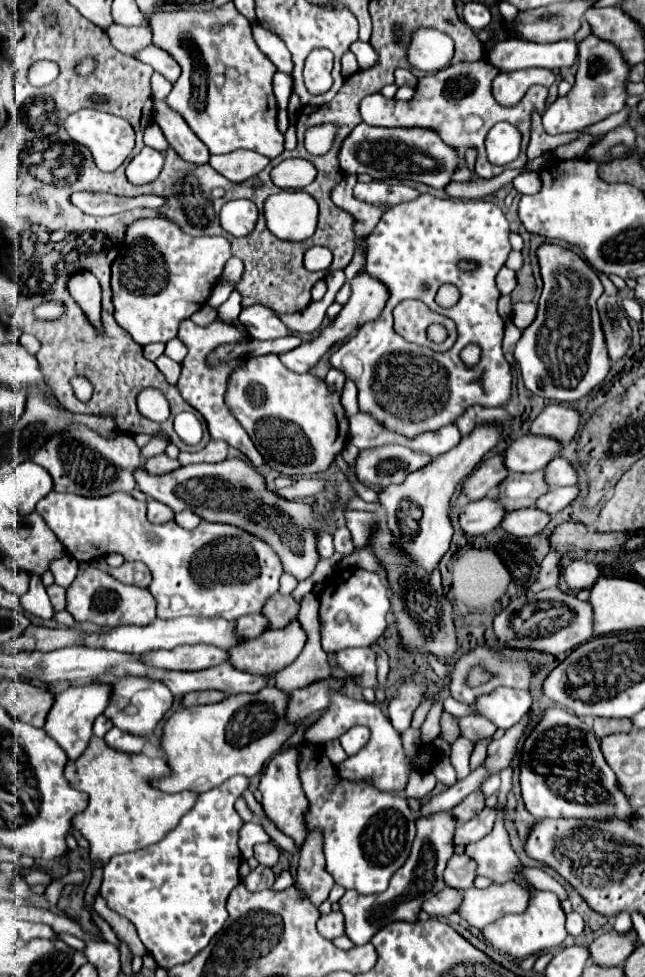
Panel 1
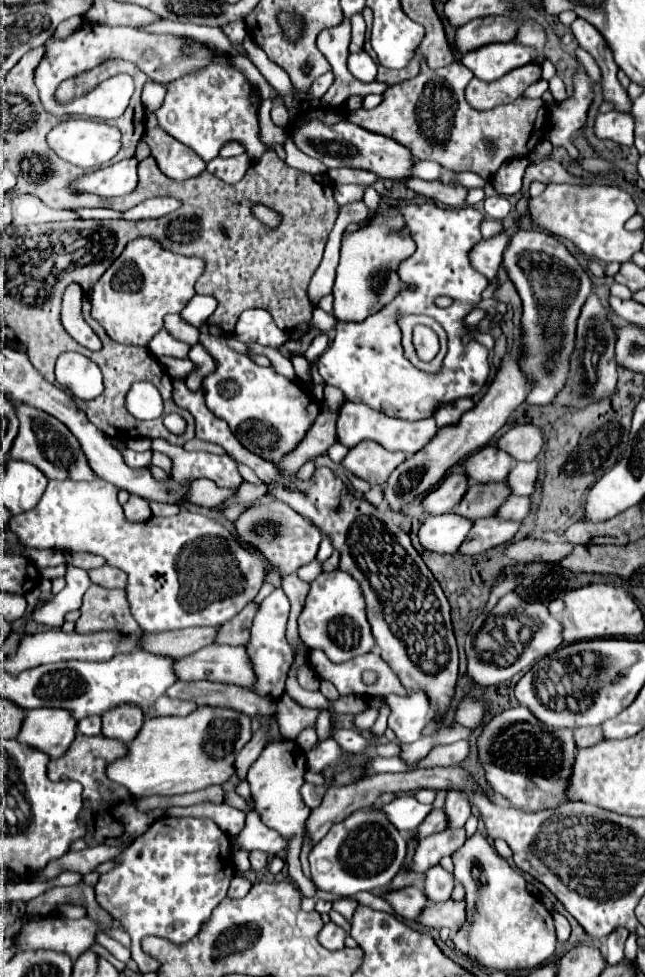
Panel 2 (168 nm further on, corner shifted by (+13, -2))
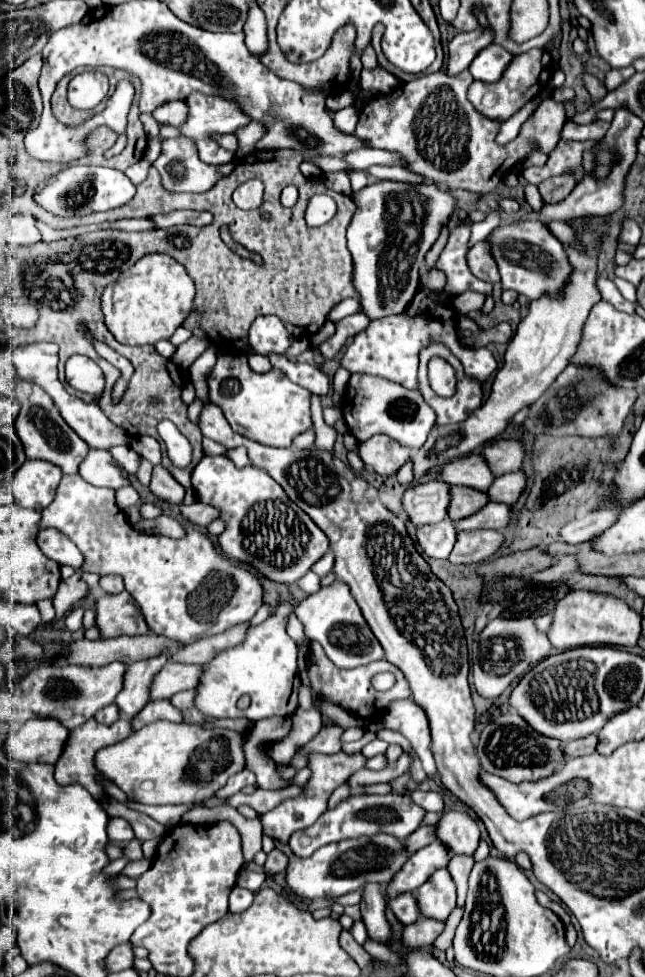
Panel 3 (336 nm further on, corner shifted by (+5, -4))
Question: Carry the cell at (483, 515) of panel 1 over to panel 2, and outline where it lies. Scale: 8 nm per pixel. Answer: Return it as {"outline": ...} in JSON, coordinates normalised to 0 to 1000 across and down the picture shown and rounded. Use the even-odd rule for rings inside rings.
{"outline":[[[709,525],[662,529],[650,539],[650,556],[662,564],[705,566],[718,552],[724,550],[730,537],[733,535],[727,531]]]}

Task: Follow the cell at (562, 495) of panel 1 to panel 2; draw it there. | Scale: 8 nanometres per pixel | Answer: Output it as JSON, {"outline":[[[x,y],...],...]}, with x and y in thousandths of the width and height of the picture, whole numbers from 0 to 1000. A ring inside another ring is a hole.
{"outline":[[[792,507],[792,509],[786,509],[786,515],[777,517],[774,525],[767,525],[767,529],[774,529],[774,531],[792,531],[792,533],[811,533],[814,527],[820,525],[820,519],[823,519],[820,509]]]}

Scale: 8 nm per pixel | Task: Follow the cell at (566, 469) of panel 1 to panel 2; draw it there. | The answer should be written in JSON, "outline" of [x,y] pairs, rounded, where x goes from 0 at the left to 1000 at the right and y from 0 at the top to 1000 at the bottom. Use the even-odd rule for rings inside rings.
{"outline":[[[833,472],[798,474],[786,486],[786,496],[792,498],[792,507],[823,507],[829,503],[833,492]]]}

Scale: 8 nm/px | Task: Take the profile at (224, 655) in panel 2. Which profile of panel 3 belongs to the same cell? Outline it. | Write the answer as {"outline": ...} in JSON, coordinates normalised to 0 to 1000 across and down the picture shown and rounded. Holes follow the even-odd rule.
{"outline":[[[262,675],[234,701],[234,715],[262,715],[278,707],[305,705],[312,699],[312,691],[315,681],[274,679]]]}

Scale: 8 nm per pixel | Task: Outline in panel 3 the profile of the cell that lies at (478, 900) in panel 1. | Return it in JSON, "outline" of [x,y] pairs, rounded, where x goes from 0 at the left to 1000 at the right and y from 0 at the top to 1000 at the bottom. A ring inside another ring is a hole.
{"outline":[[[650,939],[643,945],[631,947],[625,953],[625,967],[634,971],[668,969],[668,965],[690,953],[690,943]]]}

